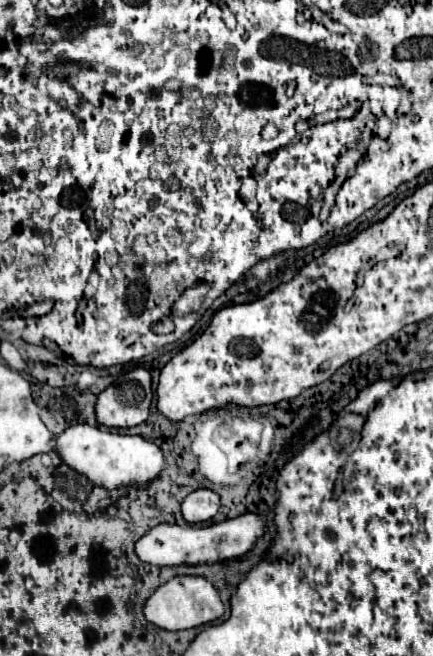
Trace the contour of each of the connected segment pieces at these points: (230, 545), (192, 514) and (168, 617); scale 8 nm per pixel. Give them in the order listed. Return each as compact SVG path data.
M241 514L213 526L177 526L177 524L159 524L139 540L135 546L137 556L151 566L197 566L197 564L221 564L227 560L239 560L249 554L257 542L267 532L265 518L259 514Z
M201 488L201 490L191 492L183 500L181 512L183 512L183 518L189 524L197 524L197 522L211 520L219 512L219 506L221 506L219 494L213 492L213 490L209 490L209 488Z
M175 576L159 586L145 604L145 618L163 630L189 630L209 624L225 614L225 606L211 582L199 576Z

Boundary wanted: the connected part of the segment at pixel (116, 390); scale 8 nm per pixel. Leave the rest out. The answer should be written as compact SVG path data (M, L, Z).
M145 368L125 372L97 398L97 422L107 428L131 428L149 418L153 402L151 374Z

